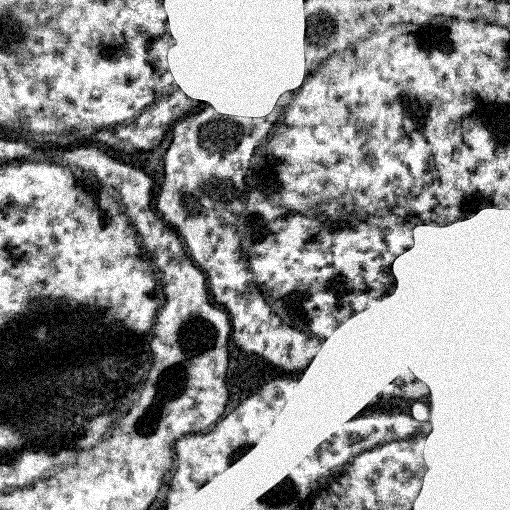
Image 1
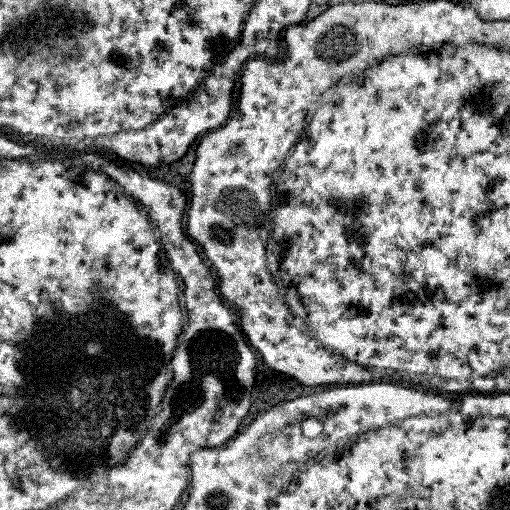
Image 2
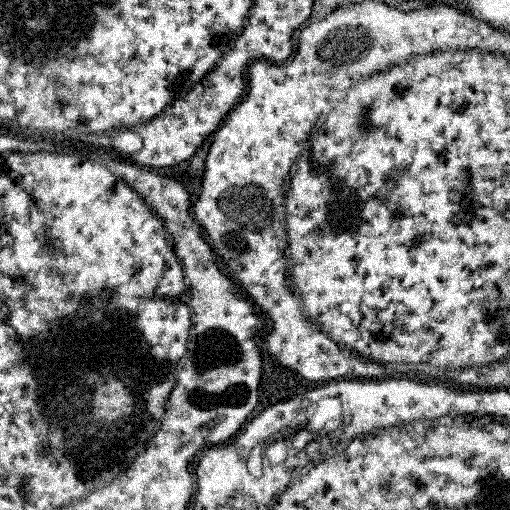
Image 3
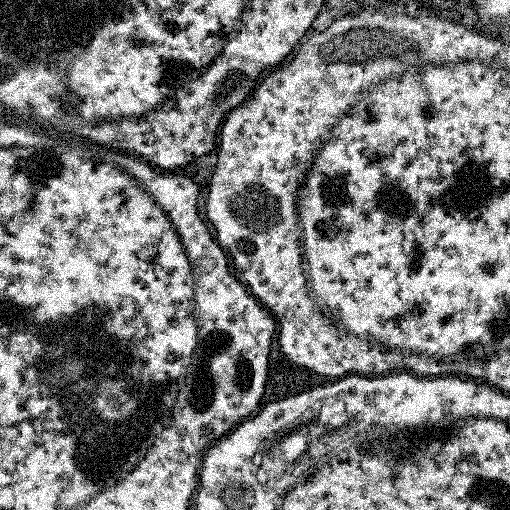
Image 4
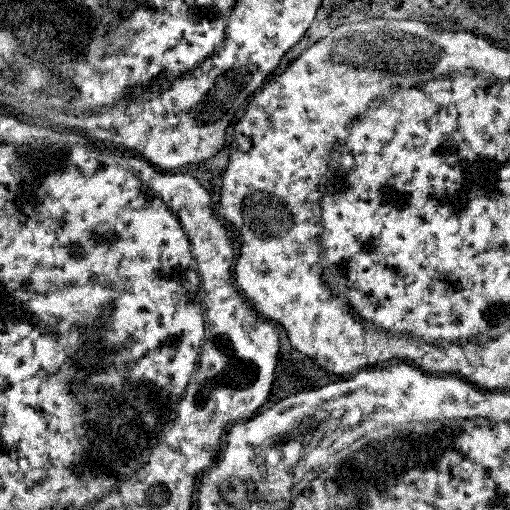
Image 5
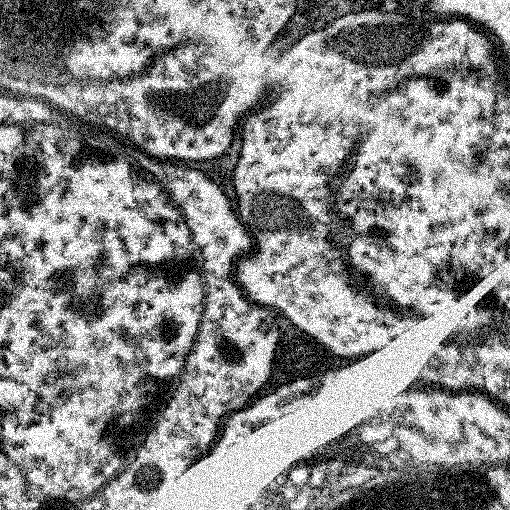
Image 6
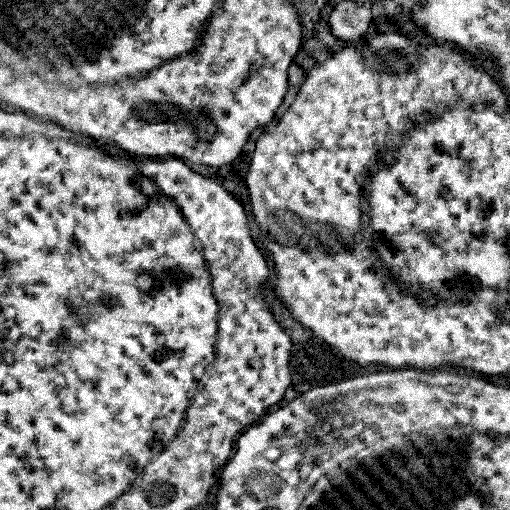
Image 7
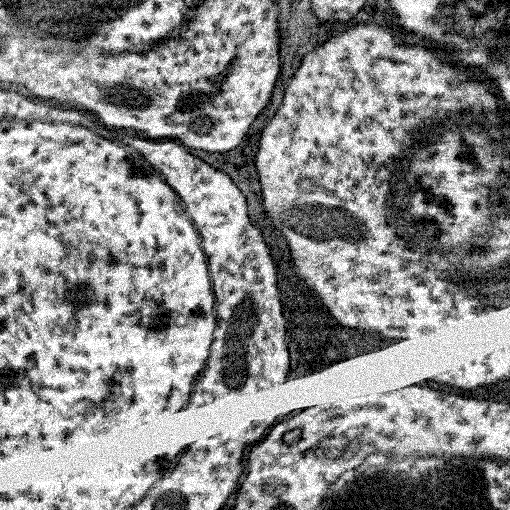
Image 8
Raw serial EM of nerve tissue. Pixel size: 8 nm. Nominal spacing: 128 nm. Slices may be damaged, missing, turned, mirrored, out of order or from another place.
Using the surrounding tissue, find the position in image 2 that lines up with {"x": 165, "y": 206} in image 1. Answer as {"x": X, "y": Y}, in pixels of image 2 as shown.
{"x": 183, "y": 225}

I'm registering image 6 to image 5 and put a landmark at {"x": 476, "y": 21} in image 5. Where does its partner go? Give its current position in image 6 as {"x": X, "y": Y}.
{"x": 456, "y": 2}

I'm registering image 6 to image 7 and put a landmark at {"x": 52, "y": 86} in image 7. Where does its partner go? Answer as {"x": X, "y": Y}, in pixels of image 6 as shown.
{"x": 42, "y": 68}

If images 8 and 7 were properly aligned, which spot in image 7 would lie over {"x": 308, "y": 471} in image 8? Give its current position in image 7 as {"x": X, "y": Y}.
{"x": 307, "y": 468}

